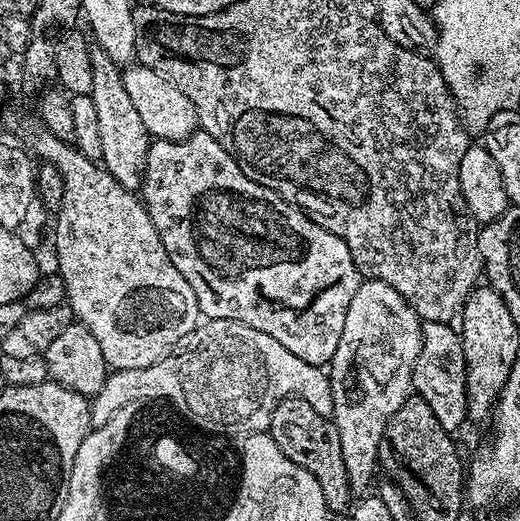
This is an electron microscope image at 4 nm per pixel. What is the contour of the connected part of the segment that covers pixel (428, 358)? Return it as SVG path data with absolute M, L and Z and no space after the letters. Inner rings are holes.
M452 324L423 325L424 346L418 356L418 362L412 371L412 387L415 395L427 402L434 414L449 434L455 433L455 428L465 427L464 419L469 419L468 413L468 363L464 357L464 342L459 331Z

